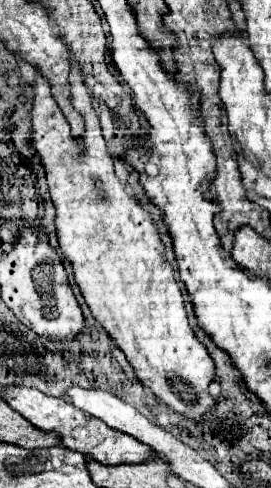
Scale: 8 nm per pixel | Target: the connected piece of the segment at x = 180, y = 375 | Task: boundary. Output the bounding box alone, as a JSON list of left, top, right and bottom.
[32,60,214,422]

